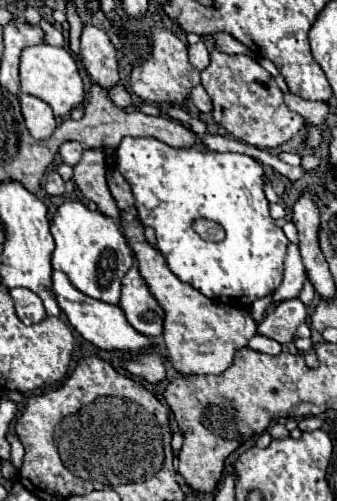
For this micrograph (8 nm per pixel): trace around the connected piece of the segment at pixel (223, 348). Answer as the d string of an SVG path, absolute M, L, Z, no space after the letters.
M117 170L107 172L107 184L111 190L111 196L117 202L119 218L121 218L121 230L133 250L133 256L137 260L137 268L141 270L141 276L145 278L149 292L153 298L157 298L159 306L165 312L163 322L163 338L169 352L169 360L173 362L175 370L179 374L221 374L229 368L233 354L247 346L247 342L257 334L257 324L251 318L247 310L233 308L233 306L221 306L209 298L205 298L199 290L193 290L193 286L181 282L169 266L165 266L165 256L161 250L153 248L145 238L145 226L141 218L137 218L137 206L133 198L133 190L125 176Z

